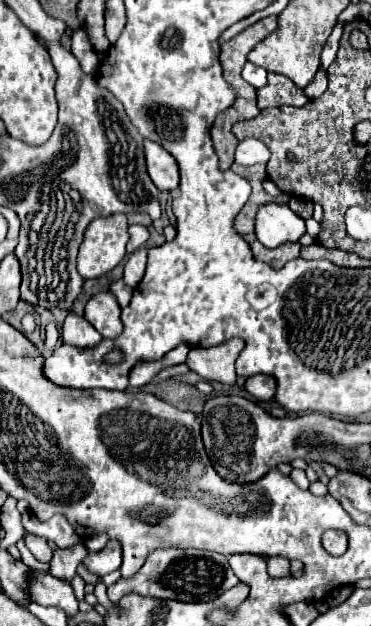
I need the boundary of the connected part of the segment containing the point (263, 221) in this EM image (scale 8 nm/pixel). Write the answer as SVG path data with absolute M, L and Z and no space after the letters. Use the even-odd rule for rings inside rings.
M264 204L256 216L256 238L266 248L278 248L286 242L298 242L306 234L306 222L288 206Z

